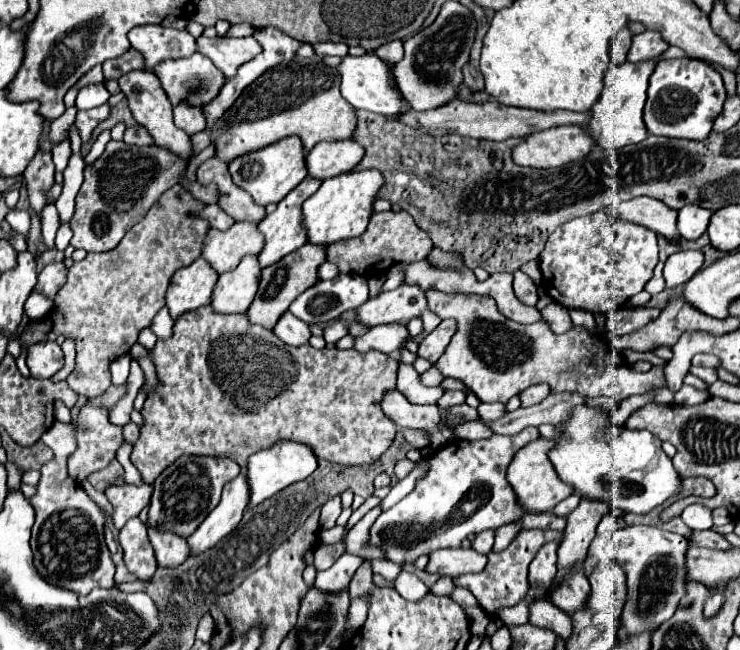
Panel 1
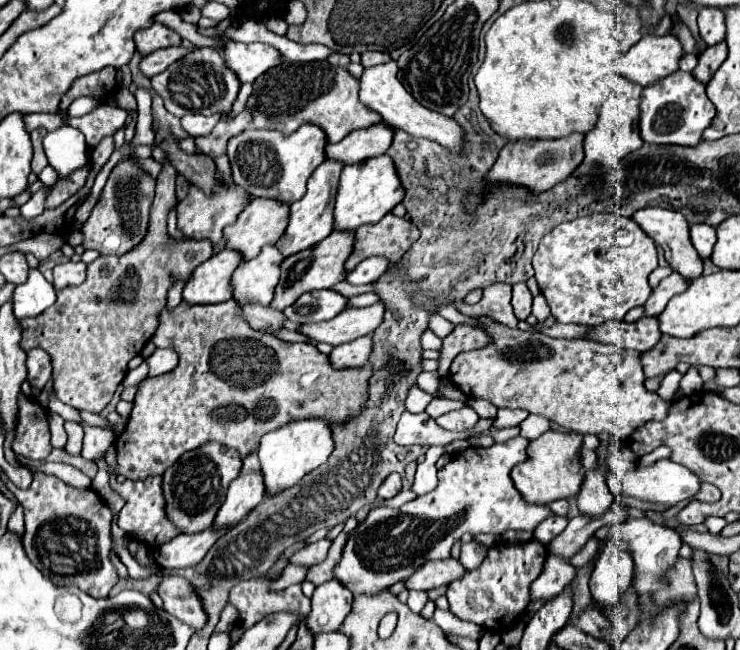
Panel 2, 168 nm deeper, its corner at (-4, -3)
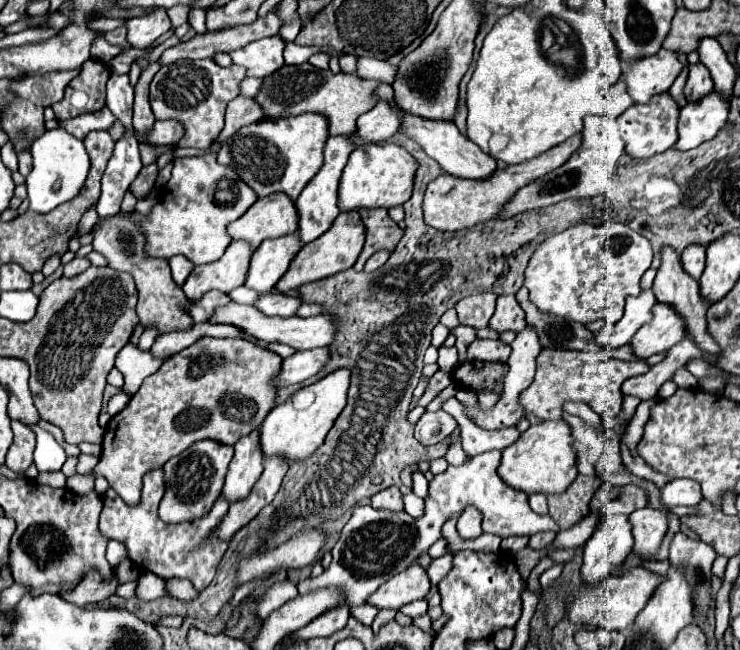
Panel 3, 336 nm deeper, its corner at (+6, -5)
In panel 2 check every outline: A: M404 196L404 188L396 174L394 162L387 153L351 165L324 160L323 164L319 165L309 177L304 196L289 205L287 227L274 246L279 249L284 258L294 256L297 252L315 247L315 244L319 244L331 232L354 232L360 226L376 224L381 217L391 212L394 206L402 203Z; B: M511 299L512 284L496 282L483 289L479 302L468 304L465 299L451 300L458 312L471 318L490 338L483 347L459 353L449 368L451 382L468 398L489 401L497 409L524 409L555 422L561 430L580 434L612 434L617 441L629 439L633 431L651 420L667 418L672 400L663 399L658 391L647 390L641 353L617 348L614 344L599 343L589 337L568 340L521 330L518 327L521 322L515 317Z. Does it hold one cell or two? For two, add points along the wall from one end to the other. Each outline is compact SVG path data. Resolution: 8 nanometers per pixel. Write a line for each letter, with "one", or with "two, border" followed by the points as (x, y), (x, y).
A: two, border (344, 165), (340, 171), (333, 194), (331, 206), (333, 231)
B: two, border (471, 318), (485, 314), (501, 324), (509, 327), (518, 327)

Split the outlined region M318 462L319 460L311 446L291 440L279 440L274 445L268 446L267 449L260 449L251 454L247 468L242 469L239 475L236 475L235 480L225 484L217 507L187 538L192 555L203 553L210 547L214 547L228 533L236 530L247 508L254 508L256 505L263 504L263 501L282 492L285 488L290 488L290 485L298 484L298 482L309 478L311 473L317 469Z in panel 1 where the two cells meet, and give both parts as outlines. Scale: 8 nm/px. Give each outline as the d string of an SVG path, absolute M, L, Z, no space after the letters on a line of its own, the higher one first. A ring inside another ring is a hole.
M279 440L267 449L260 449L251 454L245 469L250 487L248 508L263 504L263 501L282 492L285 488L290 488L290 485L306 480L317 469L318 462L311 446L291 440Z
M245 469L236 475L235 480L225 484L217 507L209 513L197 530L187 538L192 555L214 547L228 533L239 526L241 518L248 508L250 487Z

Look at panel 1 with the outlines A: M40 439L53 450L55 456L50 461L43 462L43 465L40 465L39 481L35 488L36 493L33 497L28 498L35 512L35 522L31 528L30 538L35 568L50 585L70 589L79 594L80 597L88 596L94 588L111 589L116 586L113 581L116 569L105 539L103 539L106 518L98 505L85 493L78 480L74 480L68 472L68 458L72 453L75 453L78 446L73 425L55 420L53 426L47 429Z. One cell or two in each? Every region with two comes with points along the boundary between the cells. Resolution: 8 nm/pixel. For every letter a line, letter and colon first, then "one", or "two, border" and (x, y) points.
A: one

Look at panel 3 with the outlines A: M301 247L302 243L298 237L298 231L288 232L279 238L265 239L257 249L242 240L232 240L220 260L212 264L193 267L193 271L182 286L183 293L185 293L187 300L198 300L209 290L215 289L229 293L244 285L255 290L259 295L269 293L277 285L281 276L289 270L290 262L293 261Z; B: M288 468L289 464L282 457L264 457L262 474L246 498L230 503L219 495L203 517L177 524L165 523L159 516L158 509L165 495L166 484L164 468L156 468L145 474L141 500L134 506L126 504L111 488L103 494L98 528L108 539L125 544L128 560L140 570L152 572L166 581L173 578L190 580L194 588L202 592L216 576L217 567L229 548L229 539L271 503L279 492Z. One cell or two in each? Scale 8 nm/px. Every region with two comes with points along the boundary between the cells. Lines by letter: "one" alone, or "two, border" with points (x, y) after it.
A: two, border (254, 249), (249, 258), (244, 280), (245, 284)
B: two, border (230, 503), (214, 531), (221, 539), (228, 540)

